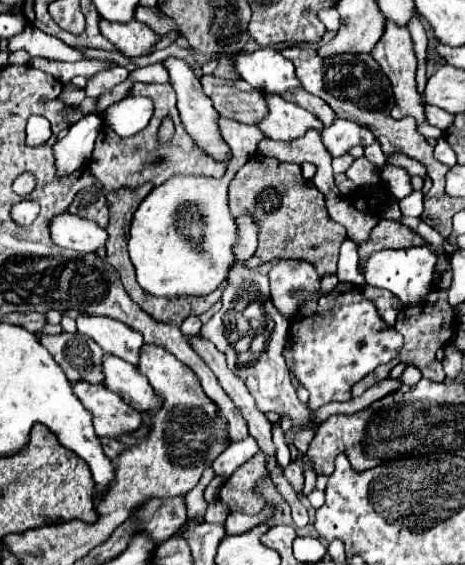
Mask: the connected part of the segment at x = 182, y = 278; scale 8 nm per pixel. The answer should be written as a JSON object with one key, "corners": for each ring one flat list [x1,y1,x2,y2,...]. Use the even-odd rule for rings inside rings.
{"corners":[[231,165,231,171,227,171,225,177,221,177,221,179,205,179,205,177,177,175,177,177,171,177,167,183,155,187,153,193,143,199,143,205,139,205,139,209,135,211,135,217,133,217,133,223,131,223,131,229,129,231,130,238,127,244,130,259,133,261,135,269,137,269,137,283,141,285,143,291,147,291,147,293,151,293,151,295,155,295,155,297,171,297,171,295,209,295,211,291,215,291,215,289,227,279,227,273,229,273,229,269,231,269,231,265,233,265,233,245,237,243,237,237,239,237,239,235,237,235,237,225,235,225,235,221,233,221,233,217,231,217,231,213,229,213,229,205,227,205,227,187,229,187,229,181,233,179,233,171,237,171,237,169],[191,205,195,207,195,211,197,211,197,215,199,215,199,221,201,221,201,235,199,235,199,237,185,237,185,235,179,233,179,219,183,219,183,213,189,211]]}

